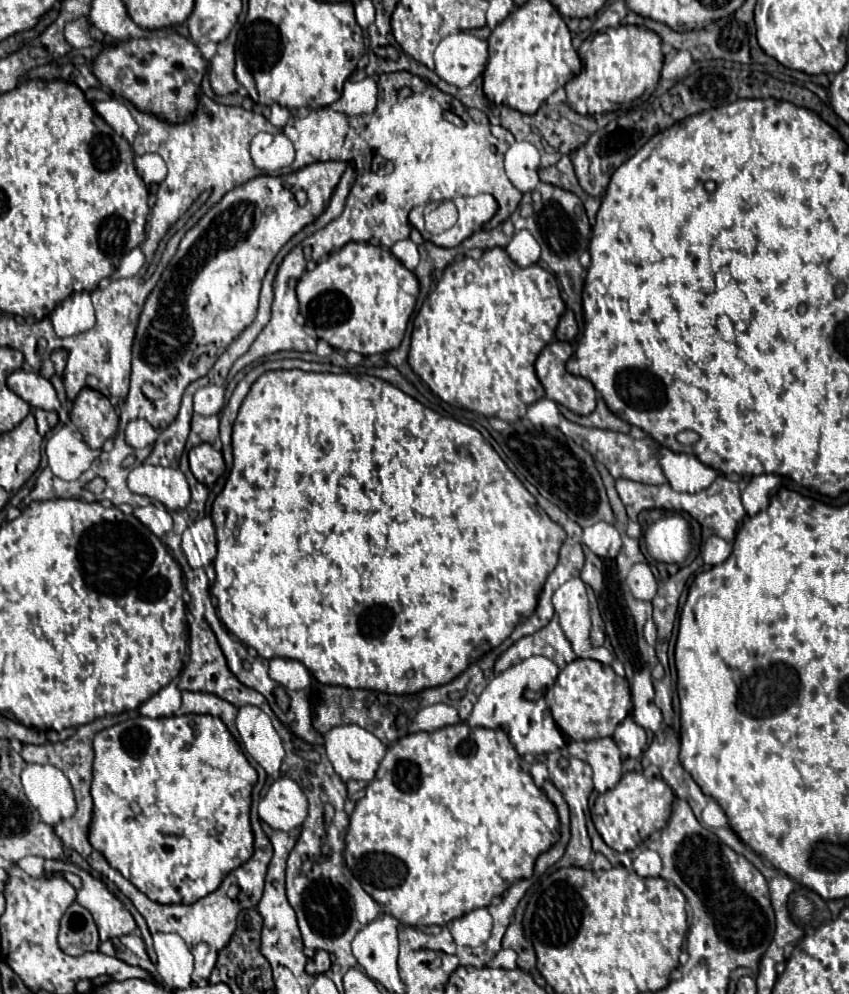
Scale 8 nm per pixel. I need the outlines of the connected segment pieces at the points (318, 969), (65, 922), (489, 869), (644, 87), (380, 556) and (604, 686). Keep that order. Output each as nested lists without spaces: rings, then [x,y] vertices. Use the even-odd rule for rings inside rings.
[[[317,951],[315,957],[311,957],[311,959],[307,961],[305,971],[307,971],[309,975],[321,975],[321,973],[329,971],[329,967],[331,967],[329,953],[327,953],[327,951]]]
[[[69,909],[69,913],[65,913],[59,929],[59,947],[71,957],[83,955],[87,951],[97,951],[99,935],[87,909]]]
[[[455,723],[435,731],[409,733],[387,749],[387,757],[383,757],[383,765],[379,765],[379,773],[375,773],[375,781],[367,785],[365,797],[357,801],[355,811],[349,817],[349,831],[345,837],[345,861],[347,861],[347,867],[353,871],[355,879],[359,875],[359,883],[379,903],[383,913],[393,915],[403,925],[443,927],[449,921],[473,909],[487,907],[493,897],[507,891],[519,879],[529,879],[533,875],[535,859],[559,841],[559,831],[561,831],[561,825],[559,825],[559,815],[555,805],[547,799],[547,795],[535,783],[531,783],[529,765],[515,751],[515,747],[511,745],[503,729],[485,729],[485,727],[471,729],[467,723]]]
[[[635,25],[609,27],[593,33],[587,39],[587,45],[581,47],[581,57],[581,73],[565,85],[567,105],[579,115],[613,111],[621,103],[639,99],[645,91],[651,91],[657,85],[663,67],[659,35]]]
[[[301,369],[267,371],[253,383],[253,387],[247,393],[245,401],[241,403],[239,415],[233,423],[233,469],[225,483],[225,489],[219,493],[219,497],[213,503],[211,517],[213,517],[215,529],[217,529],[217,557],[213,561],[217,575],[215,575],[211,593],[217,597],[217,615],[221,617],[221,621],[227,625],[227,629],[233,635],[237,635],[245,645],[253,647],[263,659],[287,657],[287,659],[301,661],[319,683],[339,685],[339,687],[349,687],[349,689],[373,689],[373,691],[383,691],[383,693],[391,693],[391,695],[407,695],[407,693],[417,693],[417,691],[423,691],[429,687],[445,685],[445,683],[453,681],[459,673],[463,673],[463,669],[467,669],[467,665],[471,665],[471,661],[479,649],[499,647],[511,635],[515,625],[535,611],[539,595],[543,591],[543,583],[545,583],[547,575],[555,569],[557,559],[559,559],[559,549],[565,541],[563,529],[555,521],[549,519],[549,515],[537,505],[535,497],[523,487],[523,483],[515,477],[515,473],[505,465],[505,461],[499,457],[499,453],[485,441],[485,437],[477,429],[463,425],[451,417],[443,417],[443,415],[435,413],[433,409],[421,405],[419,401],[415,401],[413,397],[405,395],[401,389],[397,389],[395,385],[391,385],[379,377],[359,375],[359,373],[341,373],[341,375],[307,373]]]
[[[575,659],[557,677],[553,687],[553,701],[549,703],[555,723],[575,741],[599,739],[613,735],[615,727],[631,711],[629,683],[619,677],[611,665],[595,659]]]

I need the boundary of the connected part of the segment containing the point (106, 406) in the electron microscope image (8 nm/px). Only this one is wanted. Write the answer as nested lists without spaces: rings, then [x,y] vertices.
[[[89,387],[79,393],[69,417],[73,428],[83,435],[91,449],[101,449],[107,439],[115,437],[119,427],[119,415],[109,399]]]

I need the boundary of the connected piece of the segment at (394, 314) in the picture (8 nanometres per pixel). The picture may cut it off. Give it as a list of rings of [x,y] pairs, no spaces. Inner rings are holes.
[[[347,243],[325,261],[319,261],[315,269],[305,271],[297,283],[297,297],[301,305],[301,315],[305,317],[305,325],[313,327],[315,335],[319,339],[325,339],[333,349],[355,351],[365,357],[387,353],[401,345],[409,317],[415,309],[417,295],[419,281],[415,283],[413,271],[399,263],[389,249],[371,243]]]

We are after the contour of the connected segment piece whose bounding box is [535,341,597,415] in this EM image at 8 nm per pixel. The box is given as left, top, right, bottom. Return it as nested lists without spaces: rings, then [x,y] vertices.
[[[553,341],[547,345],[535,363],[537,377],[545,387],[545,395],[551,401],[565,405],[573,413],[587,415],[595,409],[597,391],[591,381],[575,377],[565,369],[567,359],[573,355],[573,345],[567,341]]]

